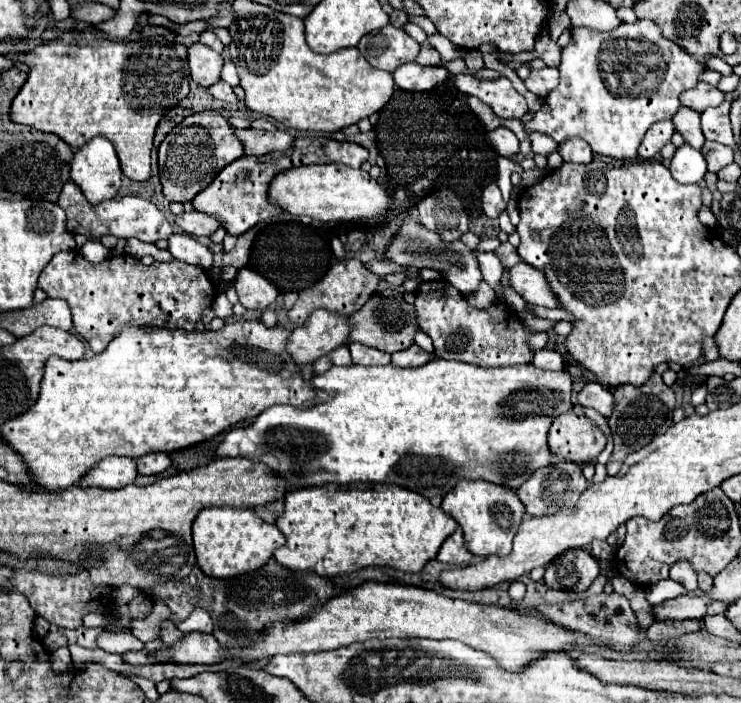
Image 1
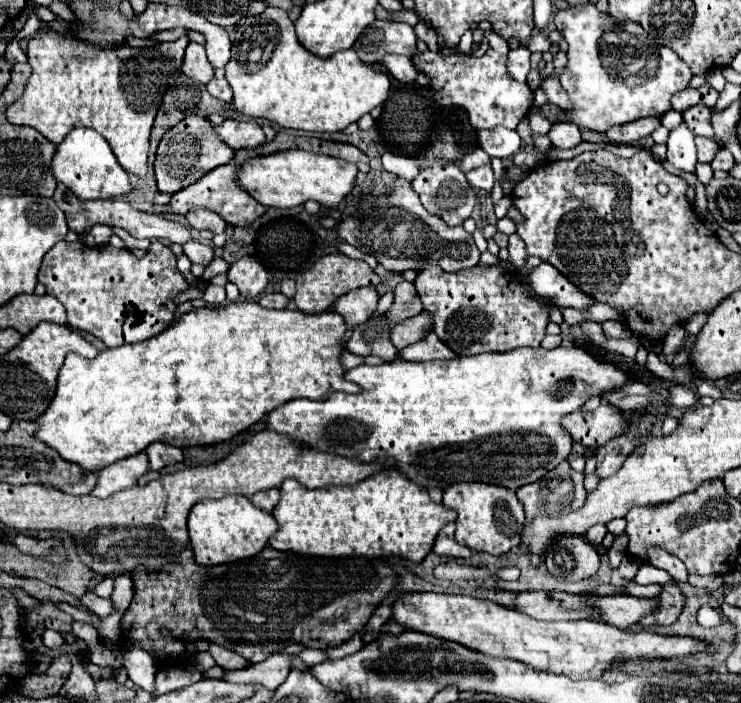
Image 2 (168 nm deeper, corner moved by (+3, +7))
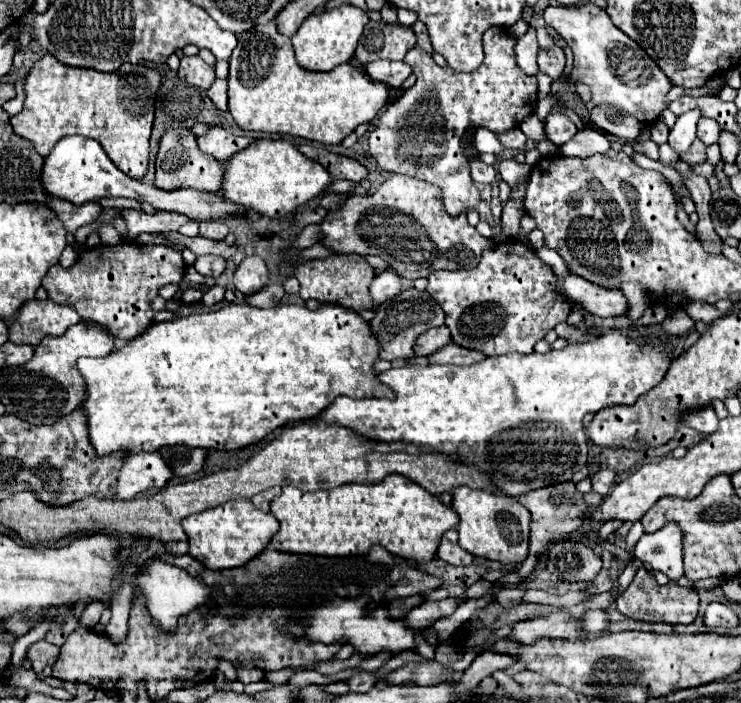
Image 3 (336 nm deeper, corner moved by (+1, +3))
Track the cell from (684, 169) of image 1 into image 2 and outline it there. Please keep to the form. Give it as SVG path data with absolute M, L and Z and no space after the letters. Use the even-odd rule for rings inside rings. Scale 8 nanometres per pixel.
M685 124L671 130L667 140L667 160L681 172L695 172L697 164L697 148L695 136L689 132Z

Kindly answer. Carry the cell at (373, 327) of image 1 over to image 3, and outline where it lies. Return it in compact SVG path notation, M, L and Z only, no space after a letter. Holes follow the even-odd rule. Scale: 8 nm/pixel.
M439 326L439 328L431 328L429 332L425 332L423 336L419 336L419 340L415 342L415 352L419 356L431 356L431 352L441 350L443 346L447 346L451 342L451 332L447 326Z

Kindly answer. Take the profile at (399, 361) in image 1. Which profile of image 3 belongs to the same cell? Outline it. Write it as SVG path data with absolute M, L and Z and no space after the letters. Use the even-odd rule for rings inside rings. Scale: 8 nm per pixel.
M451 342L451 344L447 344L447 348L441 348L439 352L431 354L429 362L431 364L475 364L485 358L487 356L483 352L469 350L469 348L463 348L463 346Z

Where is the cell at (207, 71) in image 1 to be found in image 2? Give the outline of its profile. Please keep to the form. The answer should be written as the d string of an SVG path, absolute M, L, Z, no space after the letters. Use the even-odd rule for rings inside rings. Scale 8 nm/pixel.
M189 42L185 50L185 58L183 58L183 74L187 74L189 78L201 84L207 84L213 78L213 66L207 60L205 46L197 42Z

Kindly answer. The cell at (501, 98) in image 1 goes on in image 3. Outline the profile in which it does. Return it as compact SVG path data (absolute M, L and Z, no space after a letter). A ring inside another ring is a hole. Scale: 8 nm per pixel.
M493 26L483 36L483 48L485 48L485 60L483 64L473 72L457 72L449 66L437 66L433 56L427 54L423 48L415 46L407 52L405 62L411 66L413 74L417 76L417 82L413 88L409 88L397 102L393 102L379 118L379 126L369 134L369 148L371 156L377 160L377 164L383 170L389 172L403 172L407 176L431 182L441 186L443 190L443 204L451 216L457 216L463 208L475 208L479 202L479 188L473 184L470 174L468 158L461 146L463 130L467 126L487 126L495 134L501 134L509 130L515 122L519 126L529 114L535 112L537 104L537 78L525 74L517 62L515 62L515 44L517 38L509 36L507 28Z

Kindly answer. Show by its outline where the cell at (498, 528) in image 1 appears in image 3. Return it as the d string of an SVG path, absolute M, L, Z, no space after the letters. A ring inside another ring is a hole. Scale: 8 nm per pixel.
M459 486L453 490L453 508L461 522L457 526L459 546L473 556L483 556L487 560L497 560L503 564L521 564L529 550L529 512L517 498L507 494L495 494L487 490L473 490Z

